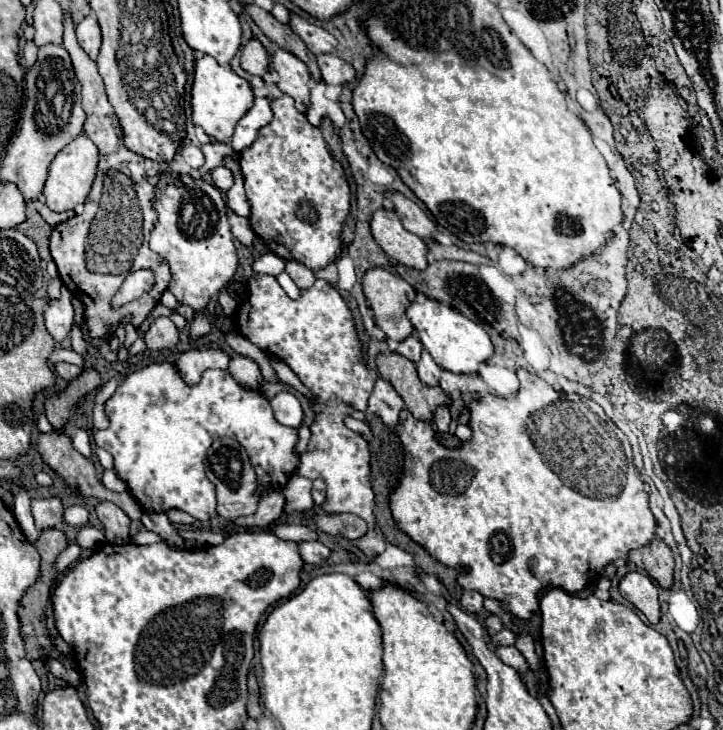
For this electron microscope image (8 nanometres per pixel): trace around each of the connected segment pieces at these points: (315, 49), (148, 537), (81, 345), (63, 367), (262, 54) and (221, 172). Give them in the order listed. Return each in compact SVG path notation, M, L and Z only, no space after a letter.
M289 13L289 17L291 17L291 21L289 21L291 31L301 37L301 41L307 45L307 49L311 53L315 53L315 55L331 53L337 47L337 39L331 33L327 33L323 27L313 25L295 13Z
M142 529L132 540L137 545L149 545L161 541L161 537L154 532Z
M73 323L73 329L71 329L71 341L73 341L73 349L79 353L79 355L85 355L85 339L83 339L83 331L77 323Z
M55 363L55 371L59 377L63 377L65 381L71 381L73 377L77 377L81 373L81 367L77 365L69 365L69 363Z
M251 39L243 45L243 51L241 51L241 67L251 73L251 75L265 75L267 69L269 69L269 55L265 51L265 47L257 41L257 39Z
M219 165L219 167L215 167L215 169L211 171L211 179L213 179L213 185L219 187L221 191L227 191L227 189L233 185L233 175L231 175L231 171L229 171L227 167L223 167L223 165Z

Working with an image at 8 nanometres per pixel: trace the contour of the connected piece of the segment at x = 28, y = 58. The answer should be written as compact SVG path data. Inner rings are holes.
M27 41L25 49L23 49L23 59L25 59L25 67L27 69L31 69L35 65L35 61L37 61L37 47L35 47L33 41Z

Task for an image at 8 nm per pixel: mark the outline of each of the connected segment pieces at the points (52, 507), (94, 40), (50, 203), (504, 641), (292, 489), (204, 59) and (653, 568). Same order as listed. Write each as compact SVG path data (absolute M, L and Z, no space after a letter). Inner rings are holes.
M57 497L32 499L31 513L33 513L37 529L41 531L41 529L61 525L65 507L63 507L61 499L57 499Z
M93 15L85 17L77 27L75 27L75 33L77 33L77 41L79 45L83 47L83 51L91 57L91 59L97 59L97 53L99 53L99 47L101 47L101 31L99 31L99 25L95 21Z
M87 135L75 137L75 141L71 141L65 149L61 149L49 167L49 177L47 177L45 189L43 189L47 207L51 211L71 211L77 203L83 203L91 189L91 183L95 179L97 163L99 163L97 147Z
M503 627L497 635L491 637L491 643L493 643L495 647L501 647L501 645L513 645L513 643L515 643L515 635L513 635L509 629Z
M293 475L291 481L285 485L285 513L299 513L299 511L311 511L313 499L311 499L313 481Z
M199 55L195 59L195 75L191 85L191 117L193 123L203 127L203 131L209 137L227 143L231 139L237 121L247 113L251 105L253 105L253 91L243 77L239 77L229 67L221 67L209 55Z
M653 539L649 545L631 551L629 561L637 569L645 569L661 587L673 585L673 553L663 539Z

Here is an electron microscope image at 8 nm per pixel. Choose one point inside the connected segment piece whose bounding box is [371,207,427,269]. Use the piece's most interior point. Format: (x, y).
(386, 228)

